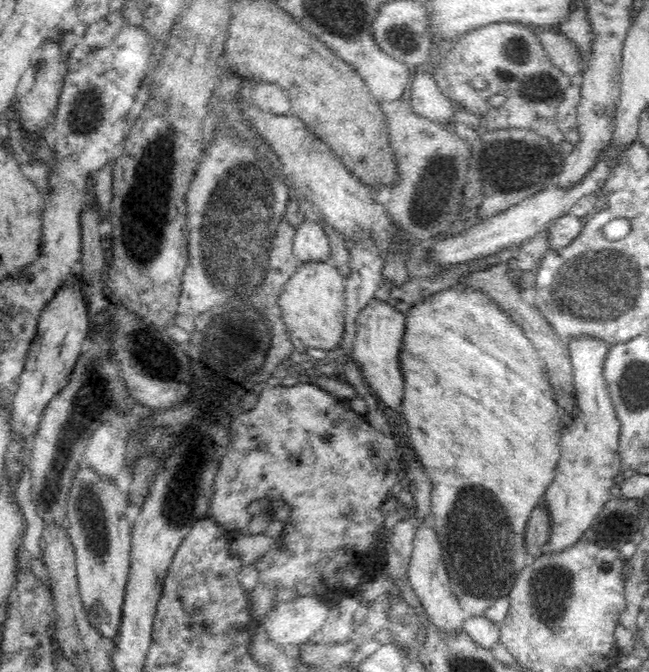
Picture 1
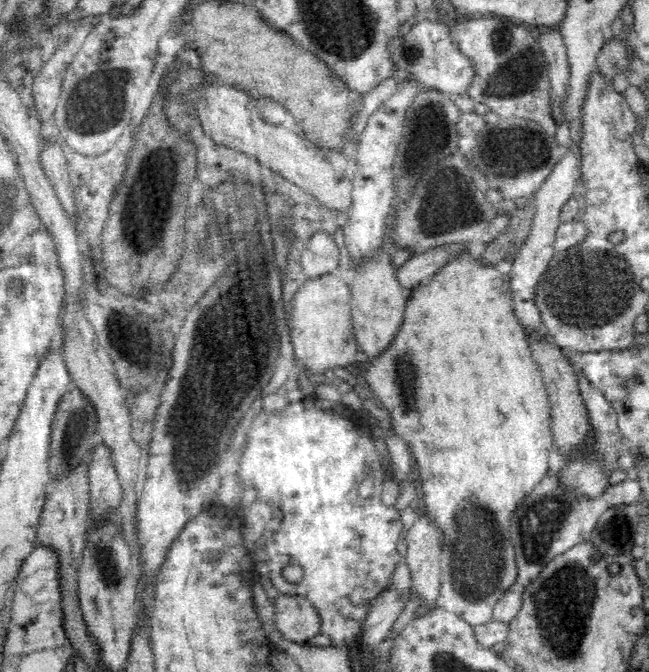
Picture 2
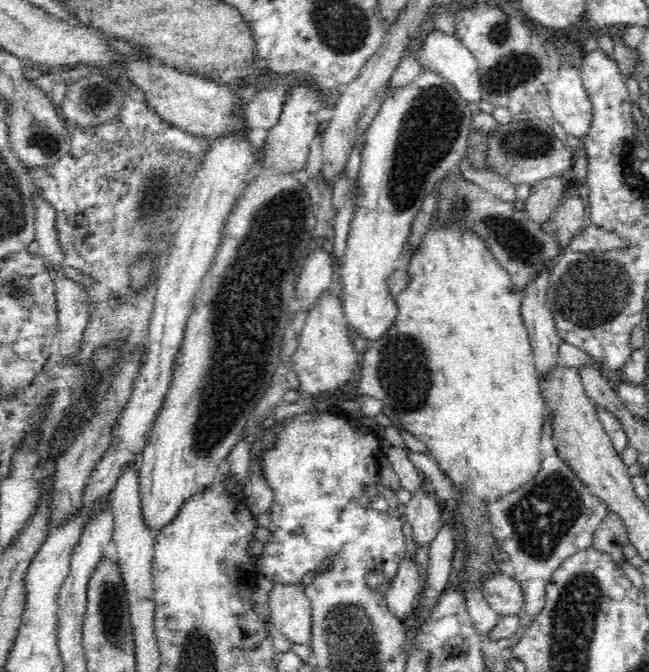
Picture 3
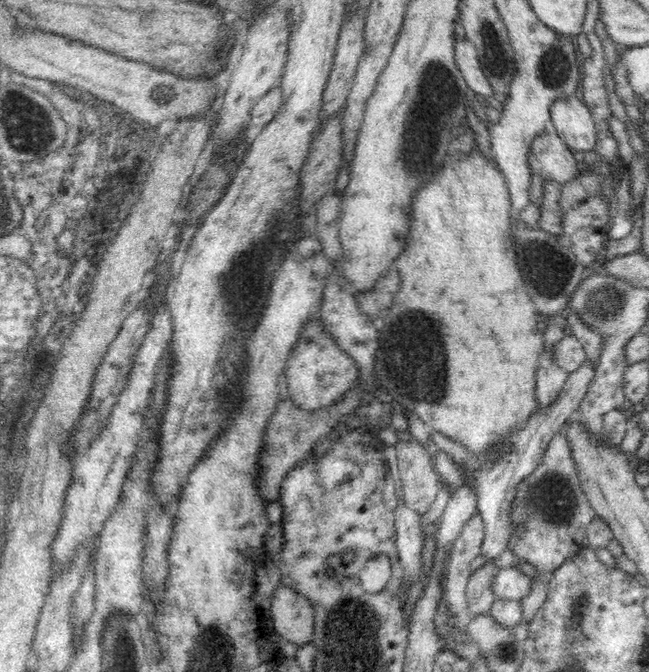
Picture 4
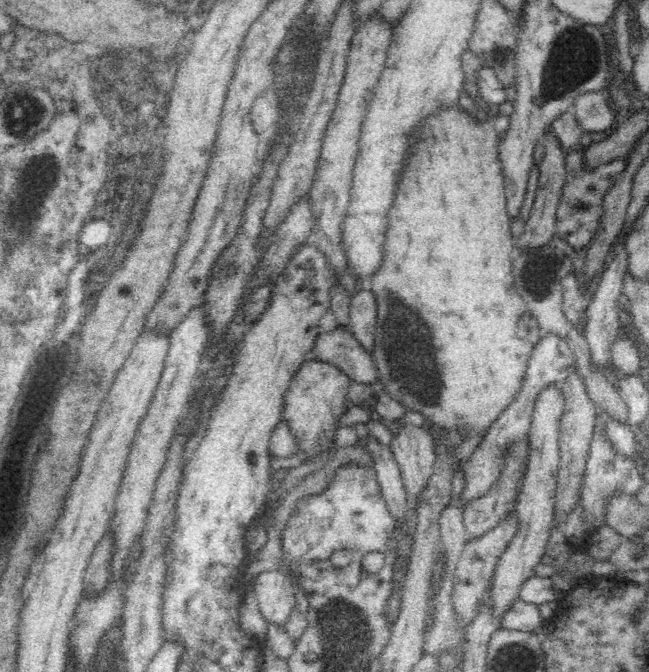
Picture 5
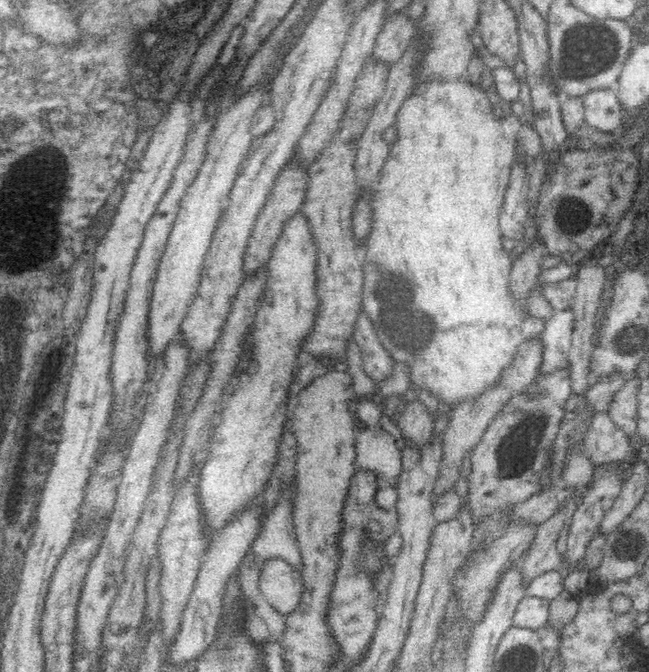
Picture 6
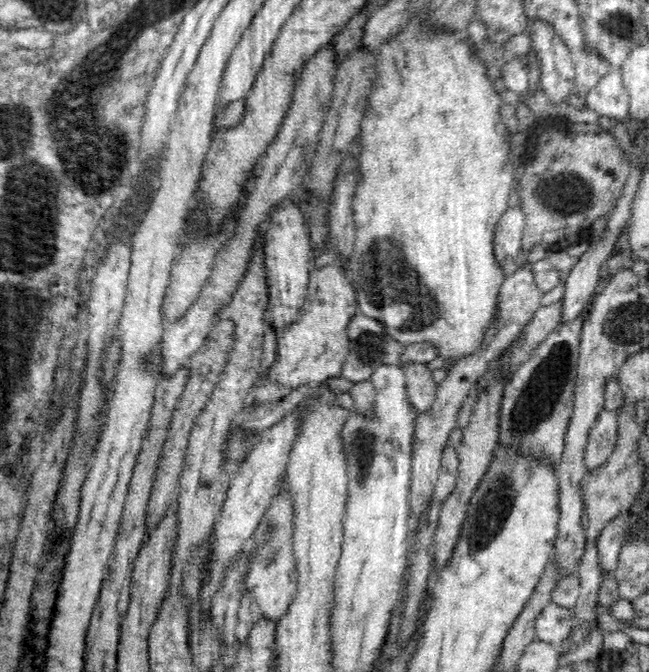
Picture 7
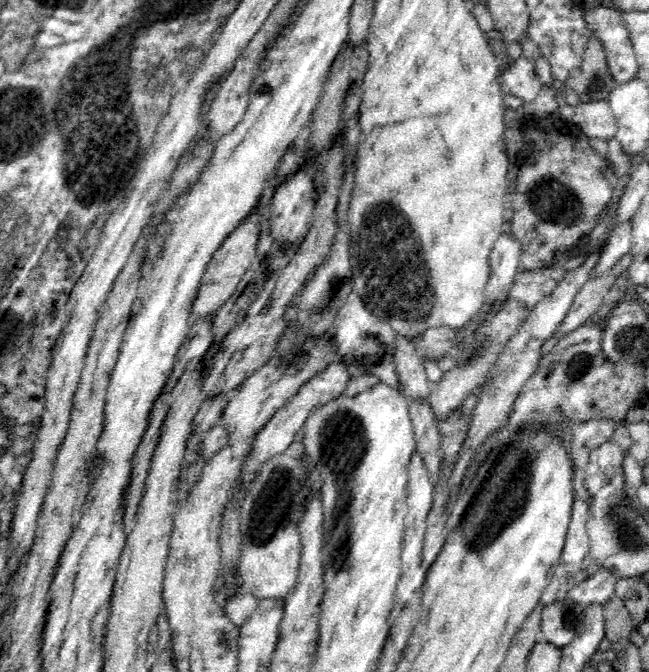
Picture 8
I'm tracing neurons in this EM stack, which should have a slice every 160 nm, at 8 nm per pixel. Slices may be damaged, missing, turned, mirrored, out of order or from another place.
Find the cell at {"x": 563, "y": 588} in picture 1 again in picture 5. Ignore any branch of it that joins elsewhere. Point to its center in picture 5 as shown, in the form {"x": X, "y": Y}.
{"x": 602, "y": 661}

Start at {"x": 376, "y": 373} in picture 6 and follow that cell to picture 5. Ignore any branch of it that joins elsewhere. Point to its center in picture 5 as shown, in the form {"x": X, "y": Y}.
{"x": 363, "y": 309}

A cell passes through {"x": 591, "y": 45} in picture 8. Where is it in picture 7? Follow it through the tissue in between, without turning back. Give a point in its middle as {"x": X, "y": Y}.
{"x": 590, "y": 68}

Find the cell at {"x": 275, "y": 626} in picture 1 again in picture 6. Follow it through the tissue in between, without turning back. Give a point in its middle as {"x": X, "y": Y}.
{"x": 281, "y": 584}

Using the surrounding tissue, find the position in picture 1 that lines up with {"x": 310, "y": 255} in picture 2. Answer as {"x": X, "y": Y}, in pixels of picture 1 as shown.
{"x": 300, "y": 261}

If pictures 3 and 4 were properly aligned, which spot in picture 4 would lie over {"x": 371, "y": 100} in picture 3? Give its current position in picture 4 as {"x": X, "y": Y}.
{"x": 377, "y": 76}

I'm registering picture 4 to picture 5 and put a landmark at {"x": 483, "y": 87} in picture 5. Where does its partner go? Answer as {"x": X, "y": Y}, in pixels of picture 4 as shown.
{"x": 479, "y": 76}

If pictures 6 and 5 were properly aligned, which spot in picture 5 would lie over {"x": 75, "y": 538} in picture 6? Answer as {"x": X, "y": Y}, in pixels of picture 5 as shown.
{"x": 68, "y": 540}

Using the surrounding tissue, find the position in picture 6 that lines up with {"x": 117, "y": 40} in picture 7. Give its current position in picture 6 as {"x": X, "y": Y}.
{"x": 133, "y": 43}

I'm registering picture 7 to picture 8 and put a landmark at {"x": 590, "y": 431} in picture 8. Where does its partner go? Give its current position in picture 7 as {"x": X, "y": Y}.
{"x": 590, "y": 410}

